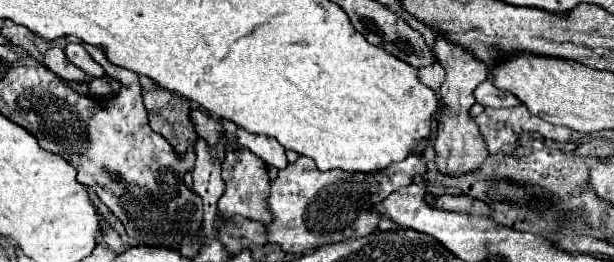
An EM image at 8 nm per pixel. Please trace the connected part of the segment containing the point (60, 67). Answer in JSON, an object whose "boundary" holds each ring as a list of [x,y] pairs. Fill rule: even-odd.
{"boundary":[[[51,47],[51,49],[47,49],[45,51],[45,55],[43,55],[43,65],[47,67],[47,69],[51,69],[57,77],[61,77],[63,81],[87,81],[89,77],[87,77],[87,73],[83,71],[83,69],[79,69],[79,67],[75,67],[69,59],[67,59],[67,55],[63,53],[63,49],[59,49],[59,47]]]}

